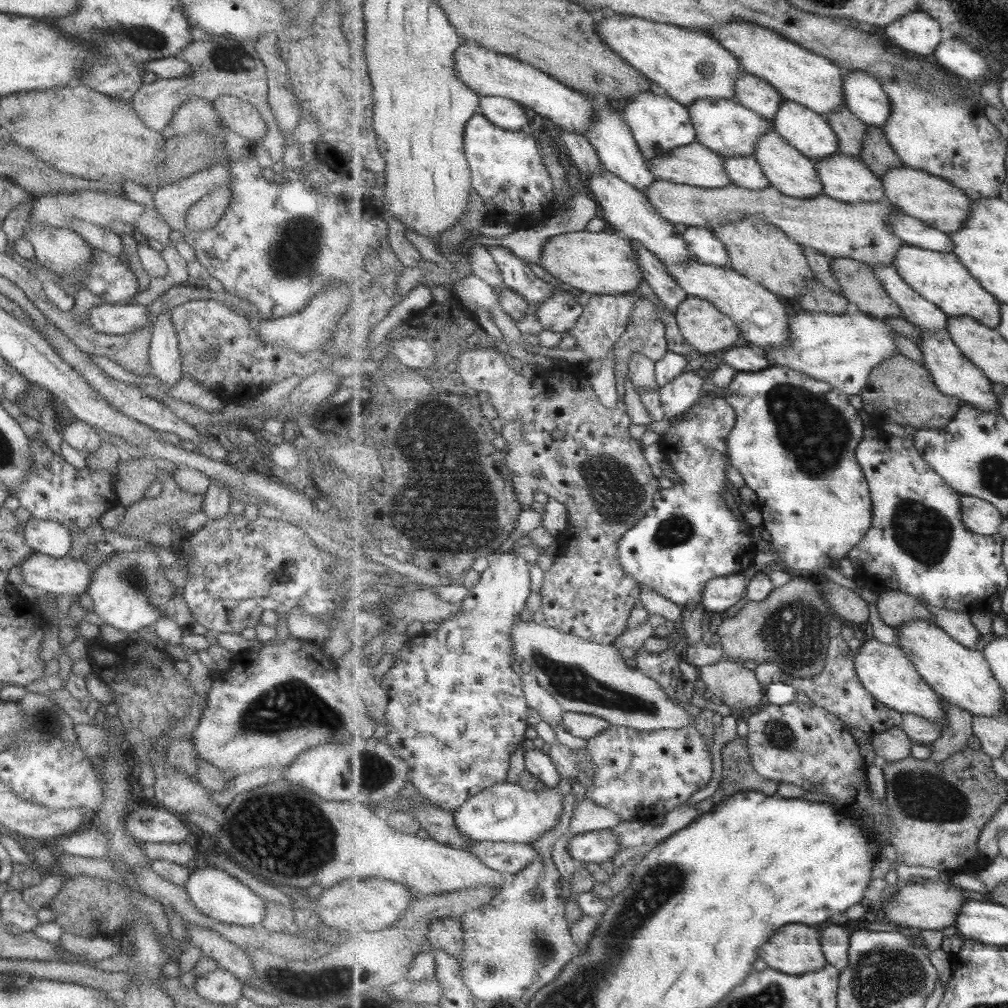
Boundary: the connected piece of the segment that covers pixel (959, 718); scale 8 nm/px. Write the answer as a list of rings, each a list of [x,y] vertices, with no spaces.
[[[950,705],[947,712],[946,727],[937,741],[932,743],[933,754],[930,756],[940,763],[948,759],[953,753],[967,749],[967,742],[974,735],[974,714],[959,705]]]

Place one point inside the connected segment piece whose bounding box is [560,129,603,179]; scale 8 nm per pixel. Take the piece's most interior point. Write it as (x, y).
(579, 149)

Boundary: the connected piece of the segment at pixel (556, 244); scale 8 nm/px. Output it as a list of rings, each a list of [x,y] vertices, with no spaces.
[[[568,232],[549,238],[539,266],[557,280],[591,295],[620,295],[634,291],[644,280],[638,253],[630,239],[617,232]]]

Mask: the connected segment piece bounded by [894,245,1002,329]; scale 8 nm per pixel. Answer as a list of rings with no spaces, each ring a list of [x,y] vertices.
[[[905,245],[898,250],[894,266],[913,290],[938,305],[949,317],[972,316],[994,329],[1002,322],[1002,303],[983,288],[953,251],[935,252],[915,245]]]

